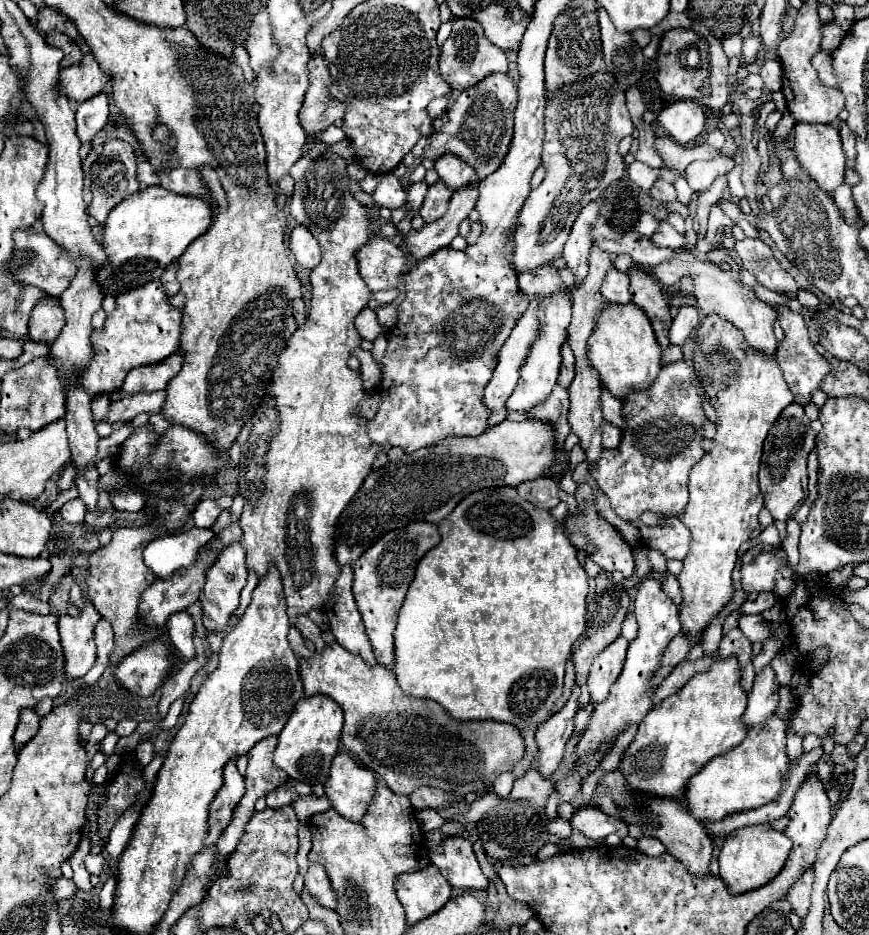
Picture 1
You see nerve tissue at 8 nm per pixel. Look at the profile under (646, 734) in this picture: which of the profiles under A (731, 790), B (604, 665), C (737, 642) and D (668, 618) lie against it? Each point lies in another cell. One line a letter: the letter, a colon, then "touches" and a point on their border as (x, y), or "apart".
A: touches (708, 761)
B: apart
C: touches (731, 656)
D: touches (644, 717)

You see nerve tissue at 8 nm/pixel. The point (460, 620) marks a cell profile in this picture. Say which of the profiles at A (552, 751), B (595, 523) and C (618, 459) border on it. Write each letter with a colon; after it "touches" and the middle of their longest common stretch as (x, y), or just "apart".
A: touches (544, 721)
B: touches (568, 538)
C: apart

